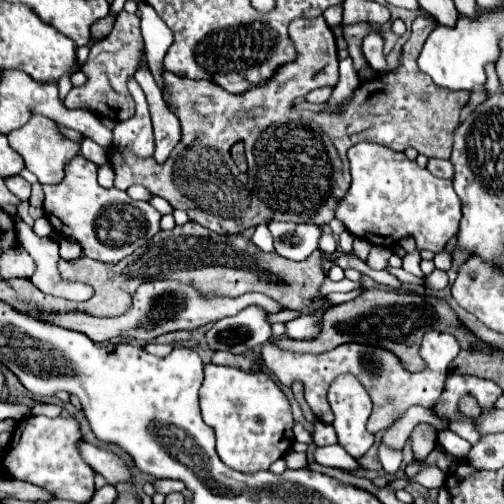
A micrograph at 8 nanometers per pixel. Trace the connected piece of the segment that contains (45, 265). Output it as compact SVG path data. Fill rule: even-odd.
M26 222L16 223L17 238L28 250L32 260L36 262L36 272L32 274L32 282L44 292L52 296L62 296L68 300L88 300L92 296L92 288L80 282L62 282L58 274L58 244L50 238L36 236L34 230Z

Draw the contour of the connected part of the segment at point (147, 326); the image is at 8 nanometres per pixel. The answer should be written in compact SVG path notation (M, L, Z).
M154 280L154 282L144 282L136 290L134 306L118 318L96 318L96 316L88 316L84 312L54 314L54 316L44 316L44 318L54 322L56 326L78 330L94 342L106 342L106 340L116 338L116 336L122 336L126 340L136 340L136 342L152 342L156 336L166 334L166 332L196 330L196 328L200 328L208 322L214 322L214 320L220 320L220 318L226 318L226 316L234 316L234 314L238 314L240 310L244 310L246 306L252 306L252 304L262 306L266 312L280 312L282 310L274 300L270 300L264 294L244 294L240 298L204 300L190 286L184 286L184 284L178 284L178 282Z

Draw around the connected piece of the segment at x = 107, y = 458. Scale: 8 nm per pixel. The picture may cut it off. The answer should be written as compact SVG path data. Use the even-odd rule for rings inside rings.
M80 442L80 456L84 456L84 460L96 470L100 472L108 484L118 484L122 480L130 482L130 470L128 466L118 458L114 456L112 452L104 450L104 448L98 448L94 444L88 444L88 442Z

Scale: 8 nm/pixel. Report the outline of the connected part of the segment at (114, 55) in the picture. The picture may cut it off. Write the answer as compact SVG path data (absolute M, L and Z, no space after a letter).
M120 12L116 16L114 30L92 44L88 62L82 66L82 72L88 72L88 82L80 88L72 88L64 106L66 108L90 108L100 116L108 116L112 120L126 120L134 114L134 100L128 88L126 78L132 76L140 64L140 50L142 50L142 34L140 34L140 18L136 14Z

